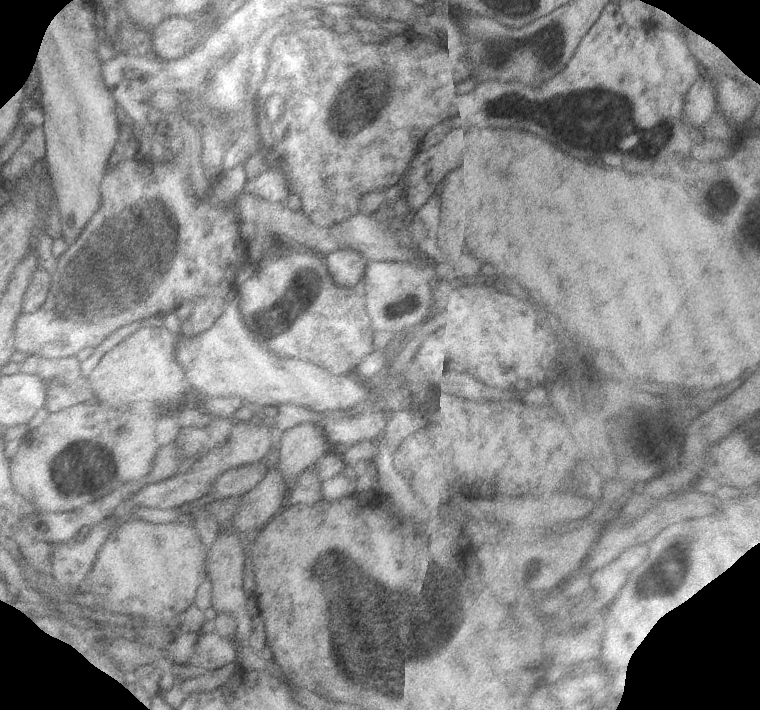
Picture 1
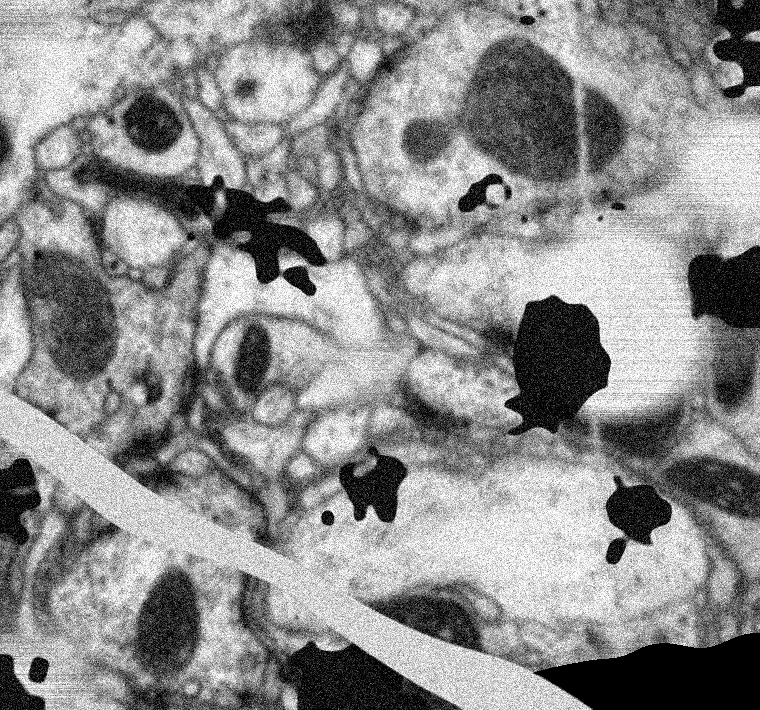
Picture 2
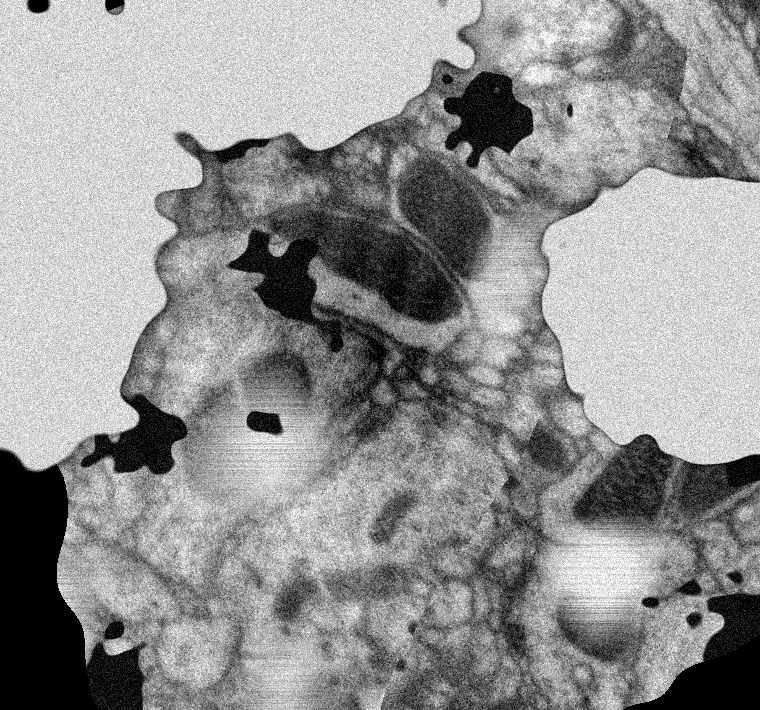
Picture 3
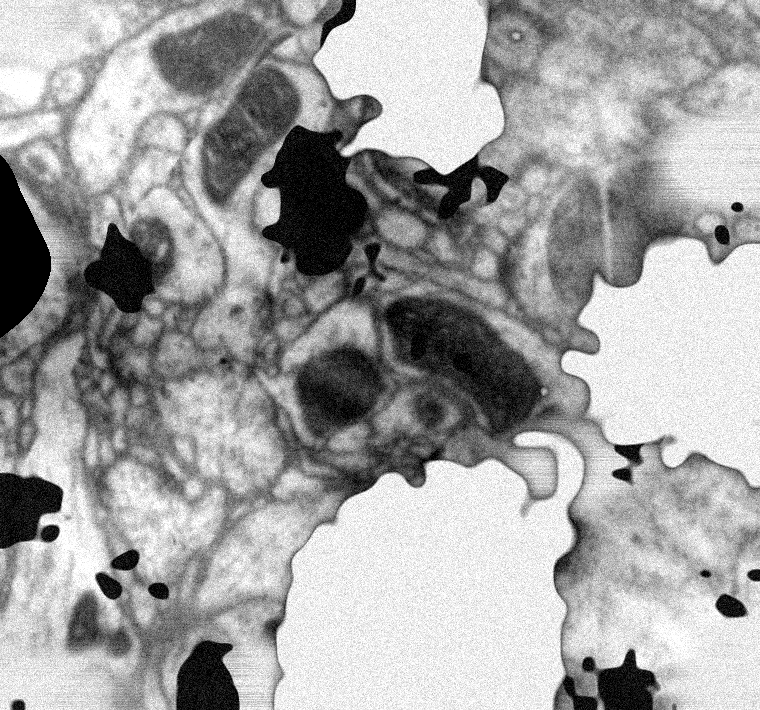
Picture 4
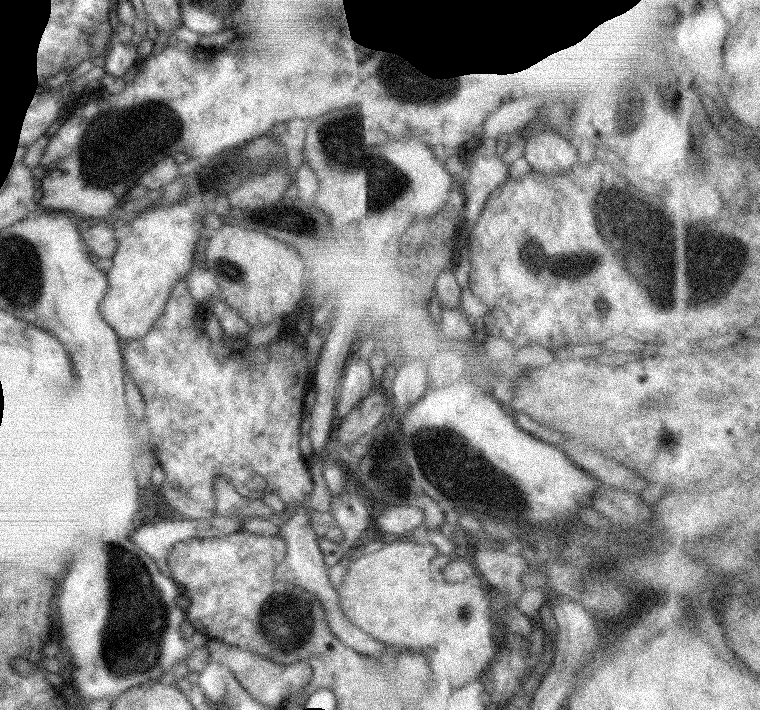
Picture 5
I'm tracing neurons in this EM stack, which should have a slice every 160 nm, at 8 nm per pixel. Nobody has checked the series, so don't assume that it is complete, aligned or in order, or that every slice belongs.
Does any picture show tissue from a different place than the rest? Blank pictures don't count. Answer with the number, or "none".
none

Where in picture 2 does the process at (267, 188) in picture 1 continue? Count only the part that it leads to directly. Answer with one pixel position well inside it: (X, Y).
(193, 463)

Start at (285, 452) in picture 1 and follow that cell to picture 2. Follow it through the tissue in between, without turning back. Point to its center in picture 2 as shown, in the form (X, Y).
(322, 238)

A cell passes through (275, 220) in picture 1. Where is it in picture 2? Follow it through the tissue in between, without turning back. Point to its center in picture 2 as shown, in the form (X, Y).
(266, 450)

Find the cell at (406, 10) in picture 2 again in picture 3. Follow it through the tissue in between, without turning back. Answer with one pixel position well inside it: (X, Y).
(445, 603)

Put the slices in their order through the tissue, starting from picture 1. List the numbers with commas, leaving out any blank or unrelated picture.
1, 2, 5, 3, 4

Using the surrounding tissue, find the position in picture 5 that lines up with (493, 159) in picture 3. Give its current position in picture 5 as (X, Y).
(329, 504)

